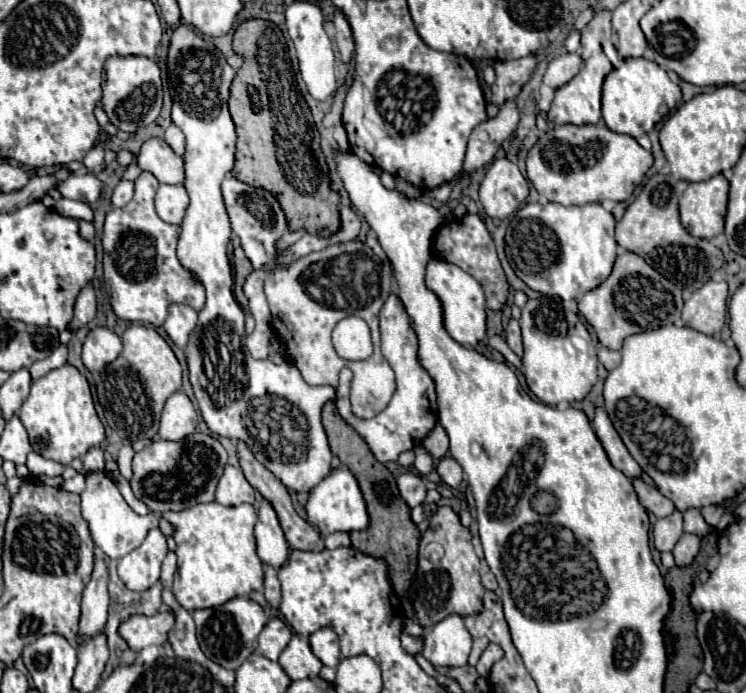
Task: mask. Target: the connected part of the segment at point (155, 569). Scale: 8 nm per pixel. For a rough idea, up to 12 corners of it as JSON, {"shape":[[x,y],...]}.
{"shape":[[153,528],[119,560],[129,590],[151,588],[161,574],[167,542]]}

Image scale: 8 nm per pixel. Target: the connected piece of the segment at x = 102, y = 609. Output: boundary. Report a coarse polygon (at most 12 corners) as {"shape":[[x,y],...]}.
{"shape":[[107,566],[95,570],[83,592],[81,638],[105,630]]}

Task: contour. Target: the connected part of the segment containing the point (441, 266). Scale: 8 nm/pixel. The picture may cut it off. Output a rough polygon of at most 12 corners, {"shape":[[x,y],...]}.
{"shape":[[427,264],[427,286],[443,304],[447,332],[479,344],[485,292],[459,266]]}

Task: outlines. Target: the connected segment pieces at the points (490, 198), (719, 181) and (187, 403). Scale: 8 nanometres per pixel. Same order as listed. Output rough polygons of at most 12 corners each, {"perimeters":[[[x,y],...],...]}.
{"perimeters":[[[507,158],[479,188],[489,218],[507,218],[529,196],[529,182]],[[729,182],[689,184],[681,224],[695,238],[723,232]],[[185,392],[171,394],[159,436],[181,440],[195,432],[197,412]]]}

